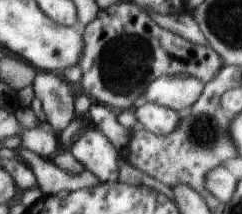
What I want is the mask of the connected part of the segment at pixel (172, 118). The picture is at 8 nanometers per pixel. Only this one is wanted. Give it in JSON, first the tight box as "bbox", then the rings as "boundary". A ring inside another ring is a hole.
{"bbox":[137,102,179,135],"boundary":[[[143,102],[137,107],[137,117],[143,129],[155,133],[155,135],[169,135],[177,129],[179,115],[168,108],[157,103]]]}

